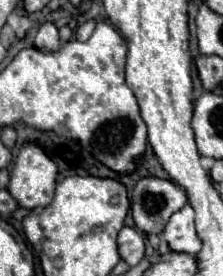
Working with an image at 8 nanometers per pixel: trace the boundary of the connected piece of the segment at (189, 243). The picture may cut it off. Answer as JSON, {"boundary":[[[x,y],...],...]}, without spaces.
{"boundary":[[[184,205],[180,211],[176,211],[166,223],[166,231],[162,231],[162,237],[172,251],[196,255],[202,243],[194,229],[194,209],[190,205]]]}

